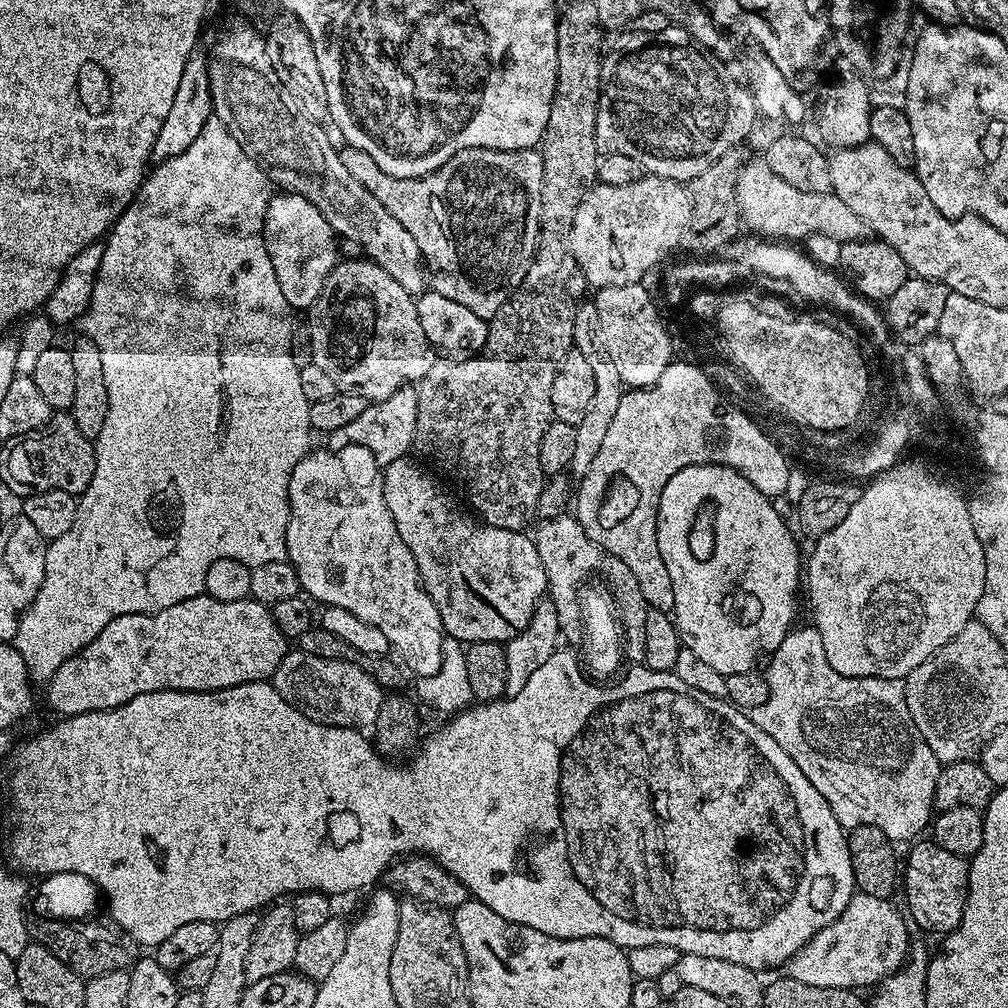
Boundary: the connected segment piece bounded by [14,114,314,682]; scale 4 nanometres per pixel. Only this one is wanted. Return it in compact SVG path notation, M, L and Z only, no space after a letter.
M213 114L206 126L202 126L202 134L198 134L182 154L159 161L147 173L136 199L117 218L103 241L102 266L98 266L94 292L90 294L90 306L83 314L82 325L88 334L96 328L94 339L104 359L104 376L110 381L110 422L102 426L102 434L98 434L94 441L94 478L90 478L90 486L78 497L74 526L66 530L62 538L48 544L42 586L32 605L25 608L14 637L14 646L18 654L22 654L33 681L51 680L62 662L94 642L94 638L98 638L114 618L166 610L166 606L186 602L186 598L205 595L206 573L218 558L234 558L253 569L287 557L288 487L292 471L313 447L314 433L310 404L299 377L301 369L294 366L294 309L286 302L282 286L278 286L278 274L274 274L274 262L270 262L264 241L264 219L273 195L274 188L268 175L249 158L238 138L234 138L234 134L230 134L230 130L226 130Z

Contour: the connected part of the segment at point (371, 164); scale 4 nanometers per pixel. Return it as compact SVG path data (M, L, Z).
M349 148L339 149L342 166L350 170L350 174L406 230L410 230L414 242L418 242L418 250L424 258L424 267L430 277L431 291L451 298L466 306L466 310L474 310L483 320L491 320L494 314L511 298L514 290L526 278L530 270L530 262L536 253L536 243L540 237L540 211L542 210L542 158L536 148L522 150L490 150L489 148L467 148L454 158L450 158L438 170L418 178L399 180L388 176L366 150Z

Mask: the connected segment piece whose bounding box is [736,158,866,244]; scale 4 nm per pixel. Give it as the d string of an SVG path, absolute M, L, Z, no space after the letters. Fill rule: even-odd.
M745 159L742 170L738 174L736 193L738 194L738 210L743 227L747 231L749 228L750 231L757 232L760 235L757 237L771 238L776 242L804 242L814 234L822 234L826 238L840 241L841 244L851 240L865 239L866 225L864 220L858 218L858 214L854 214L854 210L850 210L850 206L846 206L846 202L842 202L842 198L838 198L835 192L814 194L806 190L798 190L798 186L790 186L790 182L782 182L782 178L778 178L778 174L774 174L774 170L770 170L767 159Z

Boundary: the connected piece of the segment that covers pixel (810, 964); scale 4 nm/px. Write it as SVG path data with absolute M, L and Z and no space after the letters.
M857 890L840 917L788 959L787 979L806 982L806 986L865 990L893 976L908 959L910 924L905 913L901 909L900 913L892 903L891 899L874 898L874 894Z

